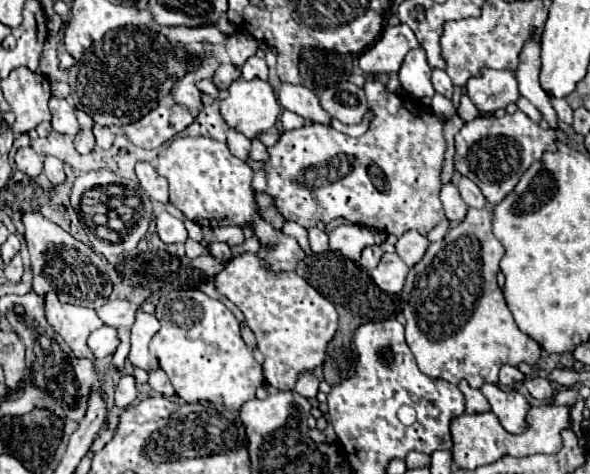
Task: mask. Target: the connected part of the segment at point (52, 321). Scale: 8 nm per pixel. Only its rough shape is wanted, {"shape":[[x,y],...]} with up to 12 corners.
{"shape":[[46,294],[48,324],[78,358],[94,360],[86,340],[104,322],[92,308]]}

